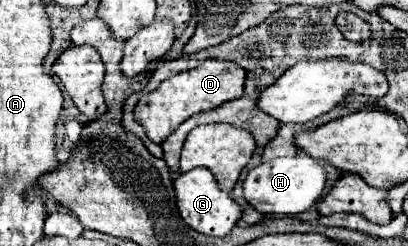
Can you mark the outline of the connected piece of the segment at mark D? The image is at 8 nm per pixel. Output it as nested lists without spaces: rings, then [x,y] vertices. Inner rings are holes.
[[[214,59],[202,61],[196,69],[178,73],[178,75],[162,81],[156,91],[142,95],[138,105],[134,107],[134,119],[144,127],[150,141],[164,143],[166,137],[180,123],[190,119],[194,113],[210,111],[210,109],[220,107],[226,101],[242,97],[244,79],[246,79],[246,71],[232,61],[214,61]]]

